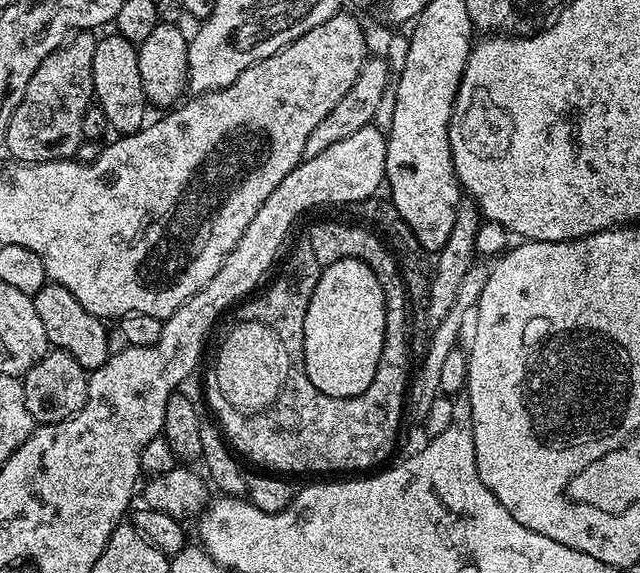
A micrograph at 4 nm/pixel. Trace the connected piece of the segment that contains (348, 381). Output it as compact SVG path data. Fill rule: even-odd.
M341 258L322 267L319 271L319 283L317 288L313 288L313 296L305 312L303 329L303 367L309 380L313 380L313 388L334 398L352 398L363 394L375 379L383 351L386 323L387 301L373 268L369 268L367 262L359 258Z

